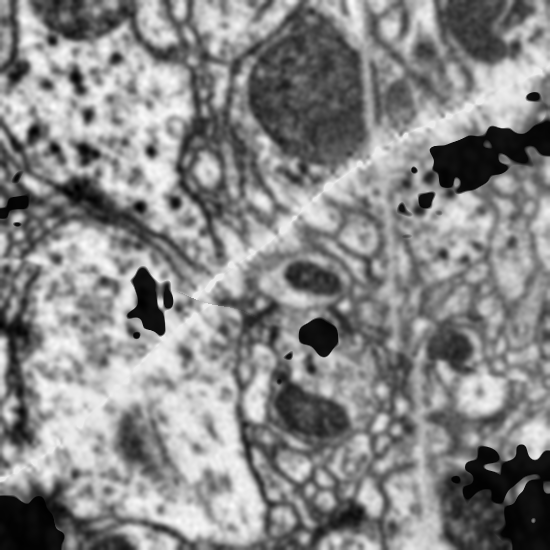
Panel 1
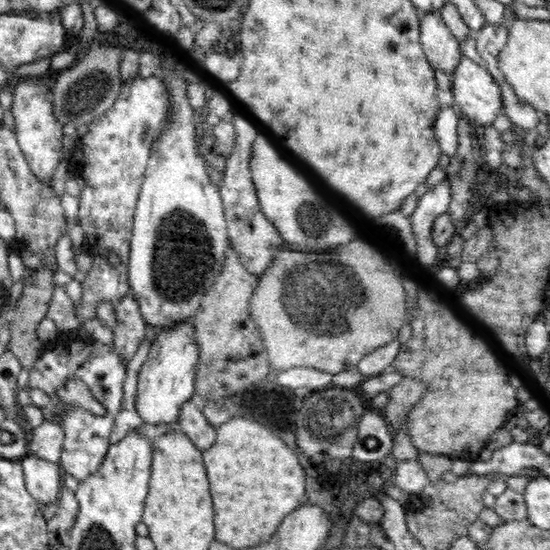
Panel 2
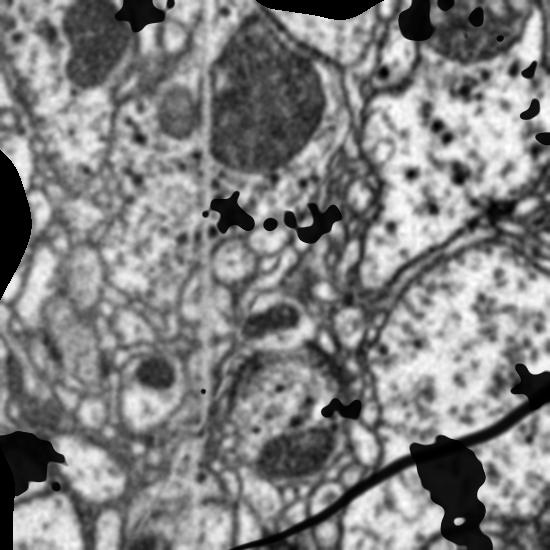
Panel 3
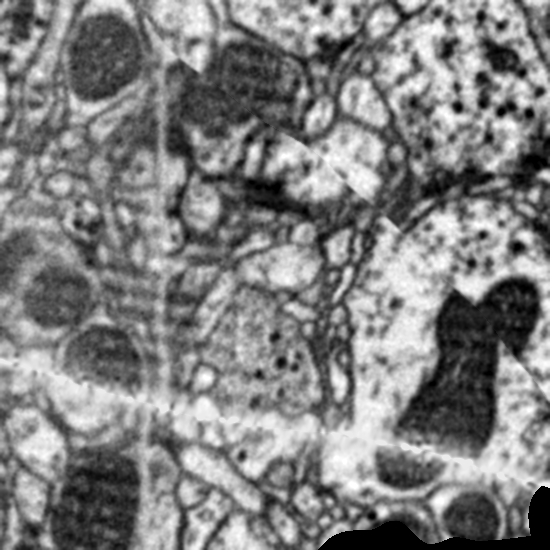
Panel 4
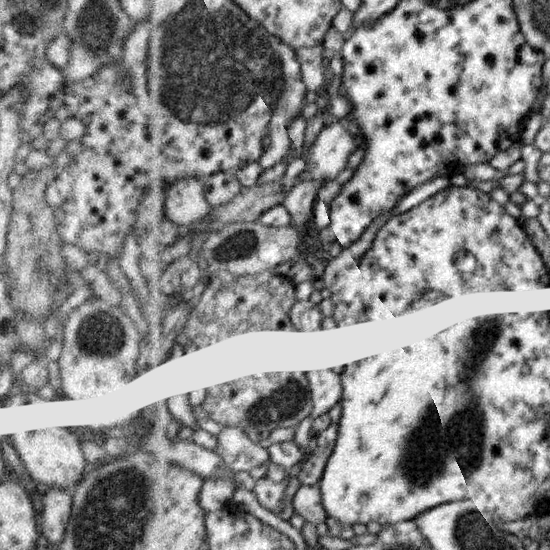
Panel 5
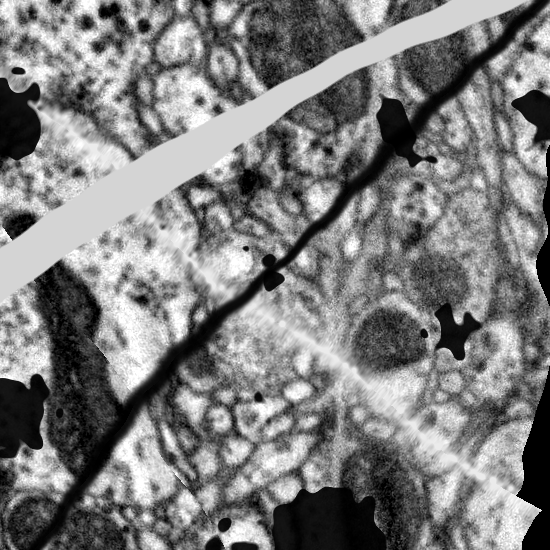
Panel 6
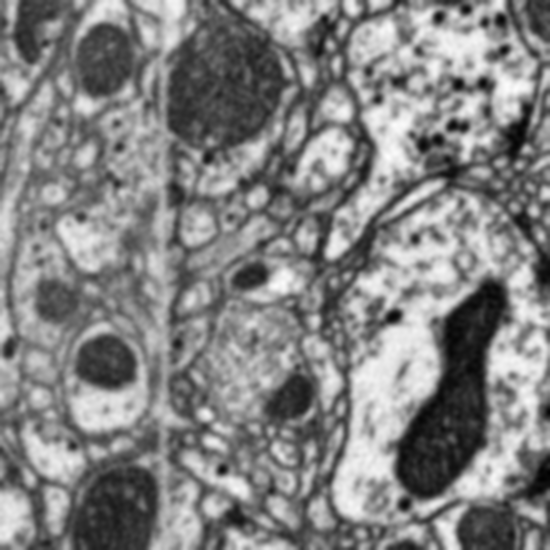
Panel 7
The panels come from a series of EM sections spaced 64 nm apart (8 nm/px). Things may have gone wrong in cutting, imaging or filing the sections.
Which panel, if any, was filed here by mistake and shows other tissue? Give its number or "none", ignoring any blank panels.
2

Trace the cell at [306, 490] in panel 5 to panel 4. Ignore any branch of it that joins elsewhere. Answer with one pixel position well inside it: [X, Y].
[305, 503]

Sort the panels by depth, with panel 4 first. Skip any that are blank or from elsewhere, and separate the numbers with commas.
4, 6, 7, 5, 1, 3

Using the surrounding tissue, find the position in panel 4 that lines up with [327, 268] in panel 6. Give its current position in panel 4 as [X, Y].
[168, 294]

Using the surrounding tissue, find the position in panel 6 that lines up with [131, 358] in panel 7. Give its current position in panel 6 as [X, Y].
[362, 330]

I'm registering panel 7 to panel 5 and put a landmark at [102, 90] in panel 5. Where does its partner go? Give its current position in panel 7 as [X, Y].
[111, 119]

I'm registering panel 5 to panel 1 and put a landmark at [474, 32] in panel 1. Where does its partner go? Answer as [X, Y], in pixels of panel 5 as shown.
[44, 7]

